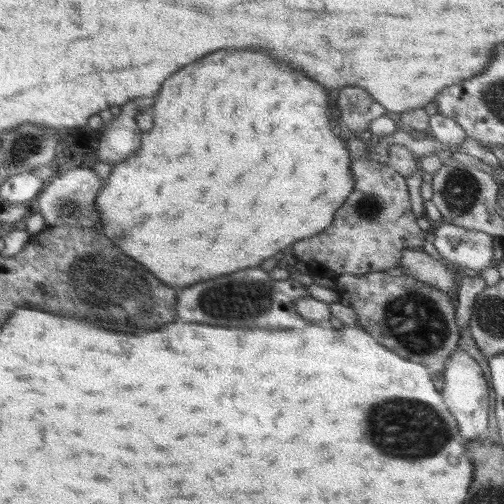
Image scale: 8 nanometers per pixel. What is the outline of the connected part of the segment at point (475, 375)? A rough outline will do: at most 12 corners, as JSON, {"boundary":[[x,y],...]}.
{"boundary":[[466,351],[447,363],[446,406],[468,442],[486,438],[490,389]]}

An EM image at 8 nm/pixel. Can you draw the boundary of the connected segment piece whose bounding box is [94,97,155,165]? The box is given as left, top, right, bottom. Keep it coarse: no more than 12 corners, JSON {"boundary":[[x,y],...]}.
{"boundary":[[155,97],[120,107],[104,125],[94,164],[117,165],[141,147],[135,116],[152,108]]}

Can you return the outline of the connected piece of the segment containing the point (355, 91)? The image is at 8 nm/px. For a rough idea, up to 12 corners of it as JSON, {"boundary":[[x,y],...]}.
{"boundary":[[344,88],[331,116],[335,134],[367,137],[387,113],[365,89]]}

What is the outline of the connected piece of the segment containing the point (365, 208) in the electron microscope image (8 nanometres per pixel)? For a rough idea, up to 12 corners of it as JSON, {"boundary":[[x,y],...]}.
{"boundary":[[361,153],[328,229],[294,255],[340,275],[428,248],[405,177]]}

